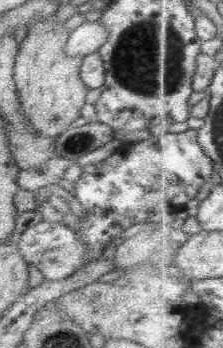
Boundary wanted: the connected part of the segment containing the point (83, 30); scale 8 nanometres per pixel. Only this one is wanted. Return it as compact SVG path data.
M100 21L80 23L73 28L65 44L67 55L86 56L96 52L107 39L107 30Z

